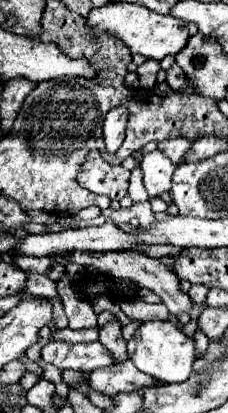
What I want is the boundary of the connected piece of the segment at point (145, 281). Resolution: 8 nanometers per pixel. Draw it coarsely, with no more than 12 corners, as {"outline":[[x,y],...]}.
{"outline":[[132,251],[60,255],[100,273],[130,279],[162,297],[178,317],[194,301],[158,259]]}

